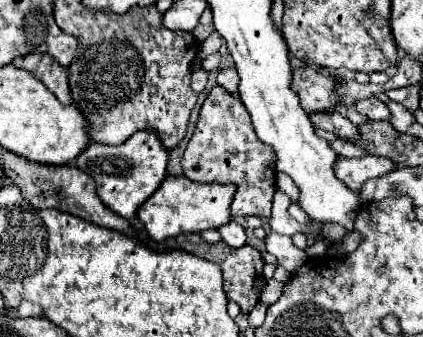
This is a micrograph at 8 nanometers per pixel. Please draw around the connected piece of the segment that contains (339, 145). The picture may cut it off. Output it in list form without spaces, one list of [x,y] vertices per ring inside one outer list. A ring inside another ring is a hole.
[[[336,138],[334,142],[330,142],[330,148],[338,154],[338,156],[364,156],[366,152],[364,150],[360,150],[358,146],[354,146],[354,144],[350,144],[350,142],[346,142],[346,140],[342,140],[342,138]]]

